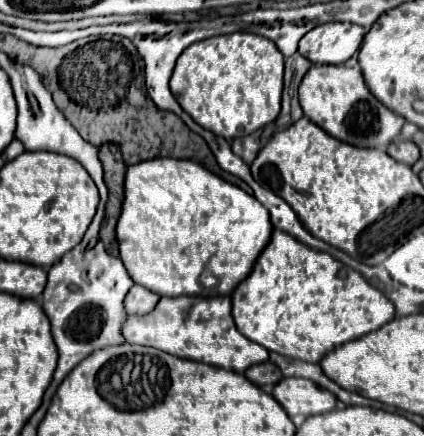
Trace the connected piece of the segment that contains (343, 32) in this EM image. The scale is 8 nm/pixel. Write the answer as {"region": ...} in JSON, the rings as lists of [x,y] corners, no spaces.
{"region":[[[327,22],[299,40],[299,54],[313,64],[343,64],[359,48],[365,30],[347,22]]]}

